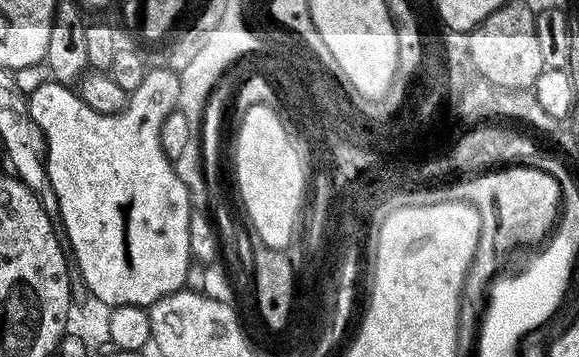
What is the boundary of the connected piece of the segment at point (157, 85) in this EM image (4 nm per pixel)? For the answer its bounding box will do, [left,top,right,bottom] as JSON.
[28,66,194,306]

